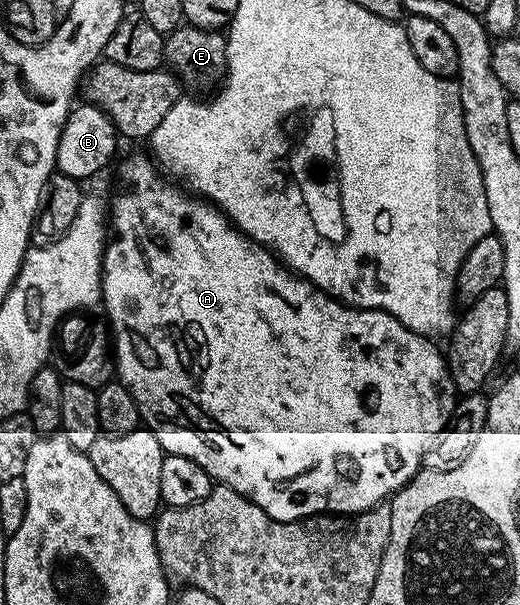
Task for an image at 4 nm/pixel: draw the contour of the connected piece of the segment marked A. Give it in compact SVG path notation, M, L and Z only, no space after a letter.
M149 158L147 159L132 160L118 175L119 195L114 200L111 198L108 203L108 209L112 218L113 238L107 242L106 250L102 256L101 306L103 308L106 307L104 315L110 324L112 332L112 342L116 356L116 375L125 387L130 388L132 397L138 406L138 414L141 422L153 433L156 441L160 441L162 450L166 455L179 455L180 457L188 457L188 461L196 461L196 465L200 465L200 469L204 469L210 475L211 479L214 480L215 484L231 487L236 493L243 495L245 499L250 499L256 505L260 505L260 509L264 509L264 513L268 513L268 517L272 517L281 523L296 523L300 519L310 518L311 515L358 515L362 511L367 511L368 509L377 507L380 503L387 502L393 496L394 492L405 487L419 471L423 470L427 449L437 439L439 433L446 427L451 415L454 413L456 388L450 376L448 359L444 354L443 348L441 351L434 344L437 342L433 338L421 335L415 331L409 331L404 324L396 321L396 317L392 317L386 311L364 309L363 307L349 307L348 304L341 303L339 299L334 299L331 295L324 294L315 283L309 283L301 275L291 271L285 263L280 261L279 256L271 248L263 247L255 239L249 239L243 231L239 231L218 210L215 204L201 197L191 197L181 186L175 185L173 182L163 178L159 168Z

